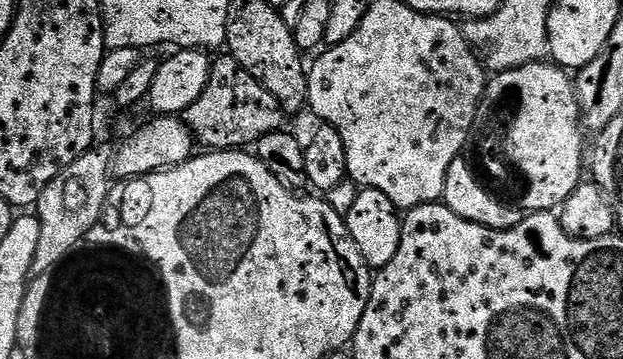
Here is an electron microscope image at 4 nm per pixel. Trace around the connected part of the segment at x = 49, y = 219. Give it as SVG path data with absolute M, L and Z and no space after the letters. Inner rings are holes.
M93 147L78 159L74 159L68 167L46 186L34 206L35 216L40 218L42 235L38 238L38 252L34 255L32 277L50 271L70 252L70 247L81 239L101 220L104 205L108 201L110 188L110 157L99 147Z

